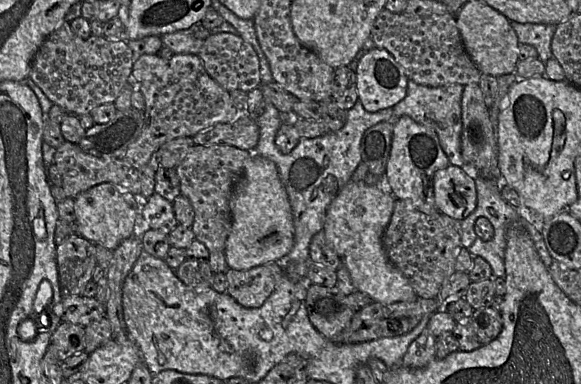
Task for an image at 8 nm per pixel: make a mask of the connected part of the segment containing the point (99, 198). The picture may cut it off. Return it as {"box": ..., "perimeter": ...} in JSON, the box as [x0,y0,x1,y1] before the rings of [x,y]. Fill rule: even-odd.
{"box":[75,183,137,251],"perimeter":[[[101,183],[75,197],[75,222],[79,235],[95,245],[114,251],[119,244],[134,235],[137,218],[137,202],[134,194],[123,191],[113,183]]]}

